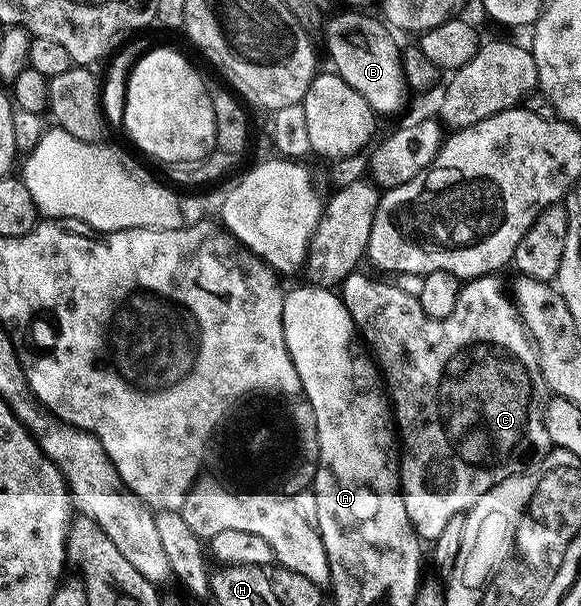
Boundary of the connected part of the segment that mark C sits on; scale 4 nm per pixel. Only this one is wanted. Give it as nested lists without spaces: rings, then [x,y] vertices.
[[[356,271],[349,274],[346,279],[341,282],[341,296],[343,298],[343,302],[345,303],[345,307],[349,311],[349,315],[353,319],[353,323],[355,324],[355,328],[357,330],[358,336],[362,338],[365,342],[366,348],[369,350],[381,376],[383,379],[384,386],[389,394],[389,400],[391,402],[391,407],[393,410],[393,420],[397,426],[397,441],[401,446],[401,452],[399,455],[399,487],[403,495],[403,502],[405,503],[405,511],[409,515],[409,519],[411,520],[411,526],[414,527],[416,535],[420,537],[424,542],[433,543],[437,539],[437,535],[441,535],[441,531],[445,531],[445,526],[449,524],[449,519],[453,519],[454,517],[458,517],[460,515],[466,514],[467,510],[474,507],[477,503],[477,499],[481,499],[481,495],[485,495],[485,491],[489,491],[493,487],[497,487],[497,483],[501,483],[507,477],[515,477],[519,473],[526,473],[528,470],[532,468],[533,463],[538,462],[540,460],[541,455],[546,454],[548,452],[549,446],[551,445],[551,440],[549,439],[549,435],[547,434],[547,428],[543,426],[544,414],[539,413],[539,400],[543,397],[543,389],[545,393],[545,382],[543,380],[543,371],[539,366],[539,350],[534,341],[531,340],[526,329],[523,328],[522,321],[519,320],[519,311],[515,307],[515,302],[509,296],[508,290],[507,293],[503,290],[503,281],[502,276],[492,275],[489,277],[476,277],[474,279],[468,280],[466,284],[460,288],[459,298],[457,299],[457,303],[453,307],[453,311],[449,315],[445,315],[441,319],[433,319],[429,315],[425,315],[425,311],[421,307],[421,303],[417,297],[413,295],[407,295],[401,288],[397,286],[396,283],[389,283],[386,285],[385,282],[381,281],[373,281],[371,278],[366,277],[363,274],[363,271]]]

